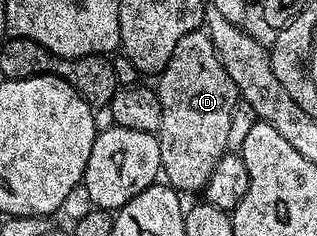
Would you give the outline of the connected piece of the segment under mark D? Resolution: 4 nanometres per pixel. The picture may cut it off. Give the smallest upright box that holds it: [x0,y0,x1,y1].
[155,30,238,193]

